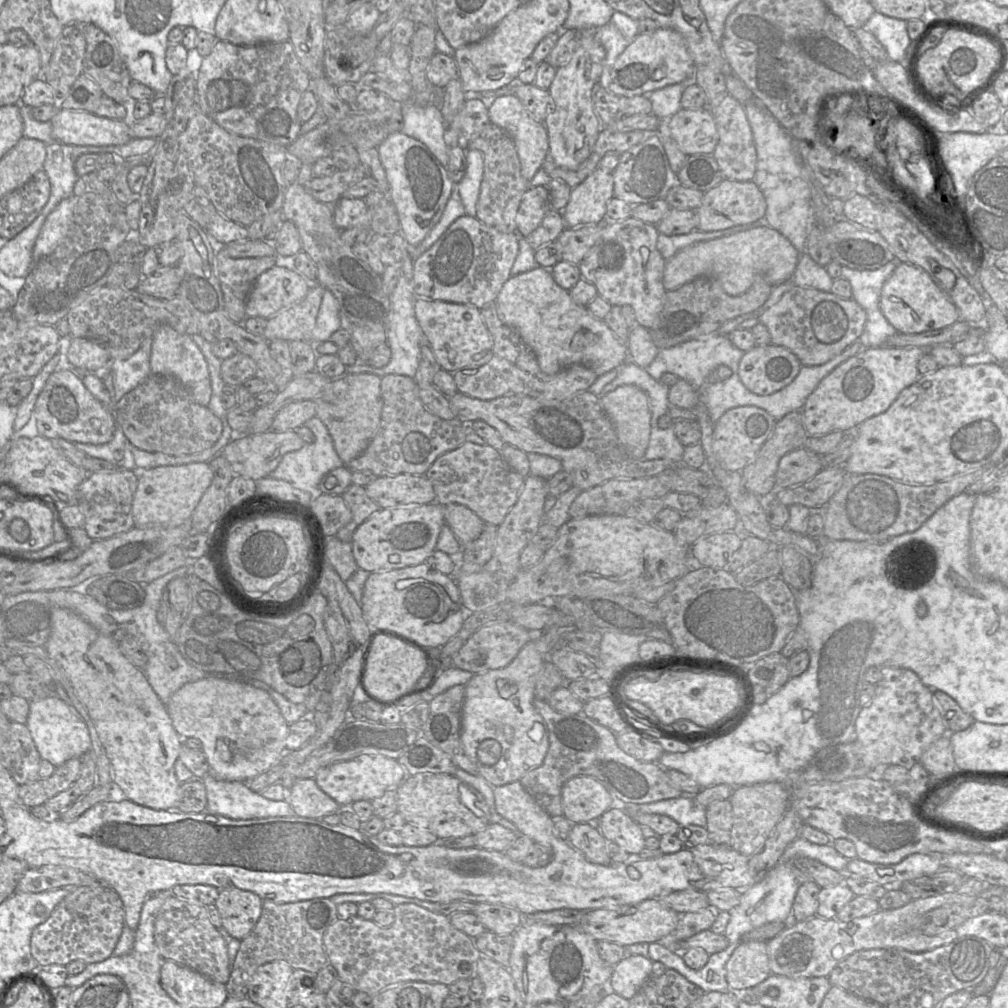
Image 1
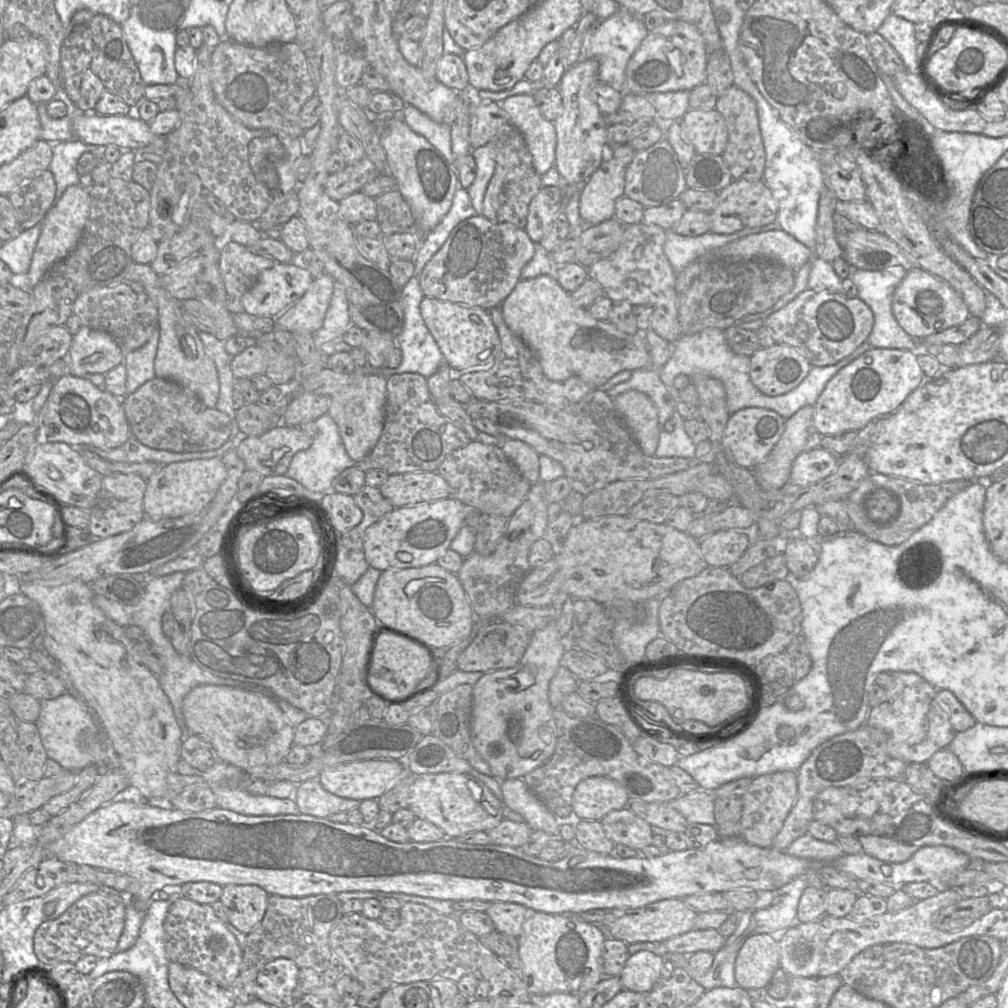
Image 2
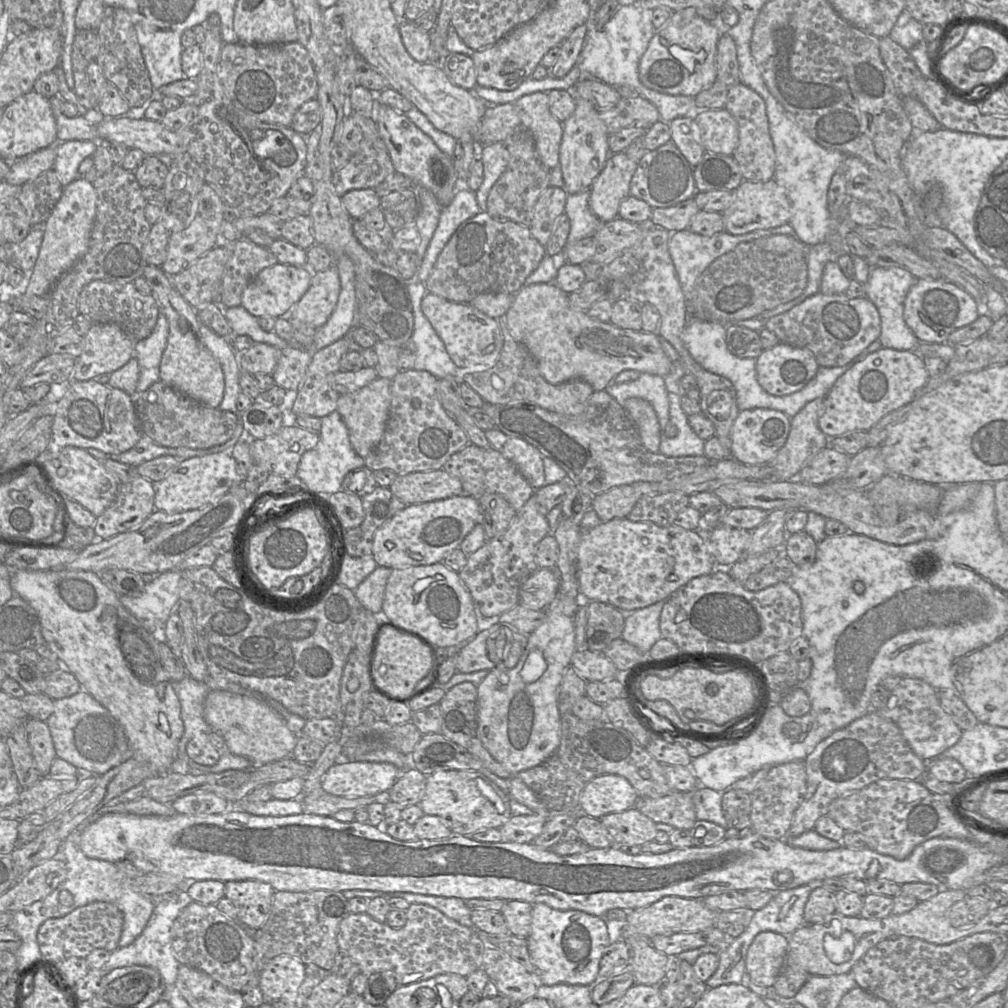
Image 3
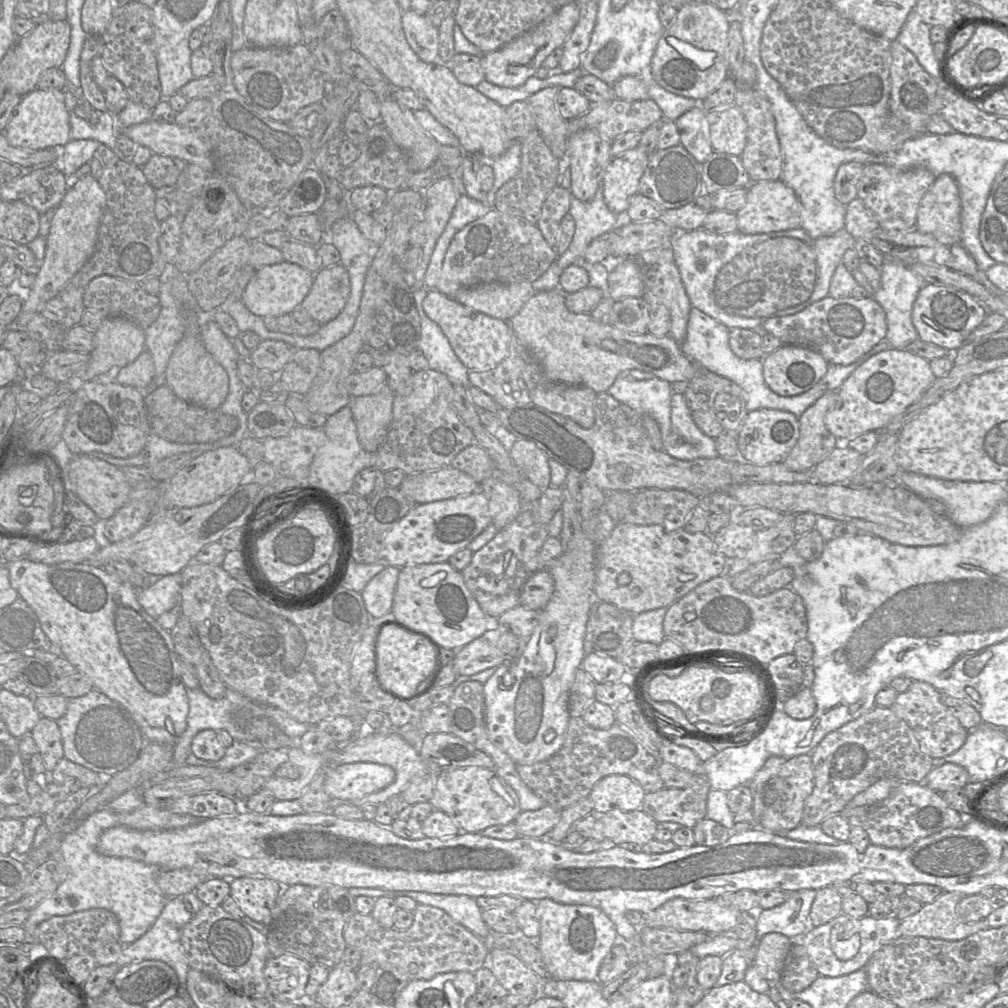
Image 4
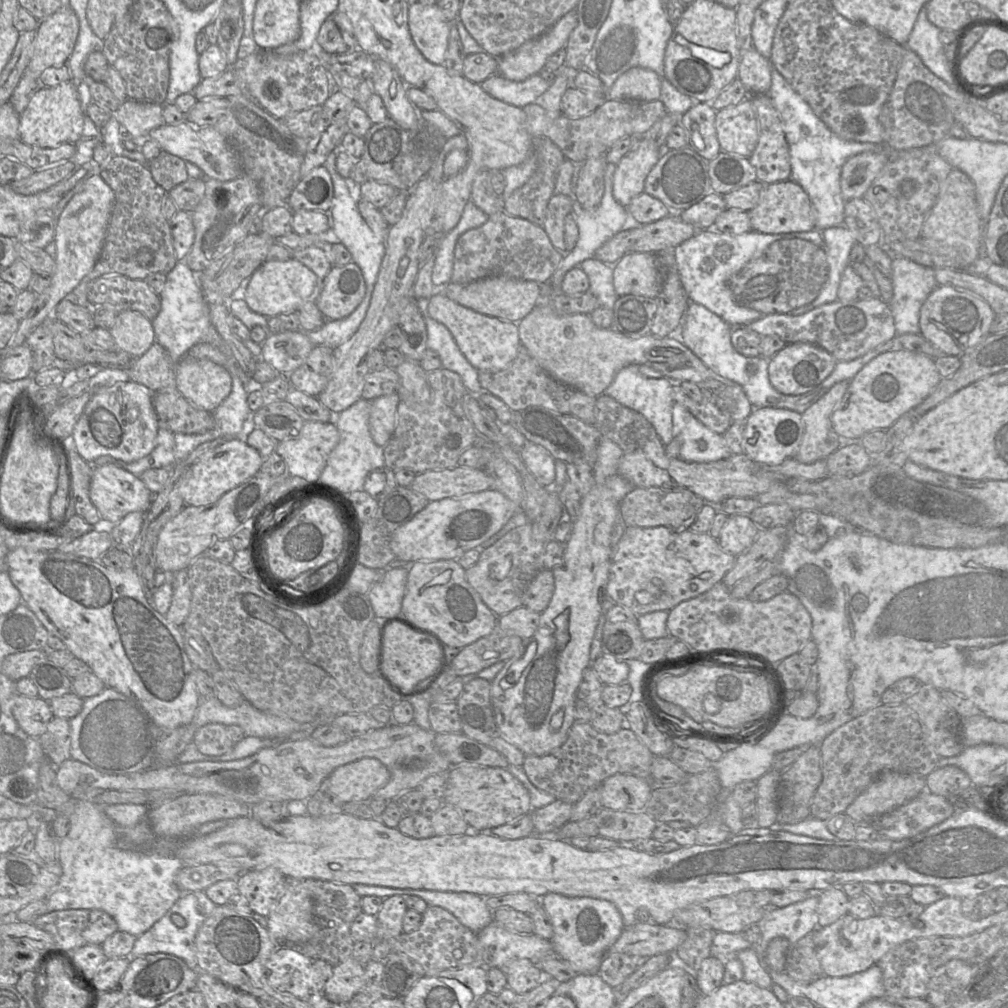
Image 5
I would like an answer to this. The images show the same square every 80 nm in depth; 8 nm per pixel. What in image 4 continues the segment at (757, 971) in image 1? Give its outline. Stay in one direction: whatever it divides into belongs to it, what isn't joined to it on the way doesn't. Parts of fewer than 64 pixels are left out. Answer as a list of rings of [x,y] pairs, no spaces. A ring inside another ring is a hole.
[[[771,932],[757,942],[753,965],[771,986],[780,981],[795,941],[782,933]]]

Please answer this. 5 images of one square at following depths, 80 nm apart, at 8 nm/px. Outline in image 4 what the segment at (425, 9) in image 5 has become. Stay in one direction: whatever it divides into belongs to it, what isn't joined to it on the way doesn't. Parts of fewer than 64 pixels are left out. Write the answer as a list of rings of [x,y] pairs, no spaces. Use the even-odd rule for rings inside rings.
[[[409,9],[403,14],[402,28],[411,49],[422,61],[440,62],[438,28],[430,24],[424,14]]]

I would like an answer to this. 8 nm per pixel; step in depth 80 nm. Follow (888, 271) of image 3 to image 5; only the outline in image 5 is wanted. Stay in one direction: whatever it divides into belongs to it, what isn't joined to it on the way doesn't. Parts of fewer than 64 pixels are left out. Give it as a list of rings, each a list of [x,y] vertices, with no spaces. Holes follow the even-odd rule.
[[[892,257],[891,269],[893,297],[888,305],[894,318],[897,336],[920,334],[920,309],[938,286],[934,269],[903,257]]]

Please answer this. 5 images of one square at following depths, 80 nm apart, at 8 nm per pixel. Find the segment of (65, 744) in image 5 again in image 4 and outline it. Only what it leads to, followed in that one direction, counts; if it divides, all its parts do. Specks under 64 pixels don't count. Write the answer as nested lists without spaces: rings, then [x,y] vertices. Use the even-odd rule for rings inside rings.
[[[41,717],[32,729],[31,736],[38,747],[46,770],[51,772],[64,757],[61,733],[56,720]]]

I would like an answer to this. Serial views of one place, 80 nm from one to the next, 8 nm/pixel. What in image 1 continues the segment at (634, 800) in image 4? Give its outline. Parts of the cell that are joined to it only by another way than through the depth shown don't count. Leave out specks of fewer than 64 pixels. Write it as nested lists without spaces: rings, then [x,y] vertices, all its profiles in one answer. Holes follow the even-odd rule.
[[[575,776],[561,791],[563,816],[572,824],[594,823],[616,801],[604,785],[592,776]]]

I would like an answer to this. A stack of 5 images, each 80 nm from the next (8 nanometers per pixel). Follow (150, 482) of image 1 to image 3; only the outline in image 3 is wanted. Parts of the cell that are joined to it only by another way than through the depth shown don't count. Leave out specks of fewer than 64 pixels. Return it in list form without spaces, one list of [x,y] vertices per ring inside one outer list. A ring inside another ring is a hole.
[[[231,450],[181,461],[162,480],[152,482],[154,507],[166,513],[179,513],[214,503],[237,483],[236,461]]]

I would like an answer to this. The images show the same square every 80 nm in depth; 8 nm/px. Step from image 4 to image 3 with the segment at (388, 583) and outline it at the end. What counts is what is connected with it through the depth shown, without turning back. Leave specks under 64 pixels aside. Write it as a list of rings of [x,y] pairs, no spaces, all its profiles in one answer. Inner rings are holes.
[[[378,566],[355,590],[361,605],[372,613],[382,612],[387,581],[391,568]]]

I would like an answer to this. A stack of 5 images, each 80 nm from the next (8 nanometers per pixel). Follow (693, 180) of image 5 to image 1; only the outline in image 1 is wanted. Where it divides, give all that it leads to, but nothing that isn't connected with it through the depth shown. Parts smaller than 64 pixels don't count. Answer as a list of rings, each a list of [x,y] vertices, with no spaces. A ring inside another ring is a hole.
[[[657,133],[651,134],[643,142],[620,153],[619,163],[612,171],[614,180],[614,198],[630,205],[648,203],[664,199],[674,186],[681,185],[666,156],[662,141]]]

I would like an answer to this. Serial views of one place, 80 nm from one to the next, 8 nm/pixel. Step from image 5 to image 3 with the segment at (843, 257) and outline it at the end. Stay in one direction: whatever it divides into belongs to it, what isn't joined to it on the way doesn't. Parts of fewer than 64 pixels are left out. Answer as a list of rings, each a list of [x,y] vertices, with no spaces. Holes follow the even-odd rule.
[[[826,241],[810,246],[807,261],[808,282],[803,293],[794,300],[781,304],[774,309],[765,311],[753,319],[768,320],[791,310],[795,306],[803,303],[807,298],[819,293],[823,269],[828,261],[836,261],[836,257]]]

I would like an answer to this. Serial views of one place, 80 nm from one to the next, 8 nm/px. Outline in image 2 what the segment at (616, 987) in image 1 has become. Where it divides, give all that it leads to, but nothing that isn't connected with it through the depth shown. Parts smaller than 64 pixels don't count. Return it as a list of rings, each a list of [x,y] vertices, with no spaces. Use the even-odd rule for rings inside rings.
[[[638,951],[626,961],[621,971],[623,989],[648,993],[661,979],[661,968],[665,957],[651,951]]]

